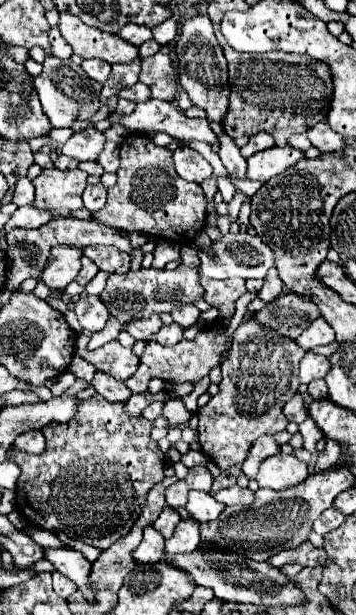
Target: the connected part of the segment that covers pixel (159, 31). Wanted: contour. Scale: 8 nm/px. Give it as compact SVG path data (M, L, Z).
M170 17L170 19L166 19L164 23L160 23L160 25L156 25L154 29L152 29L152 35L154 35L154 39L160 43L160 45L168 45L172 39L174 39L174 35L176 35L176 21Z

